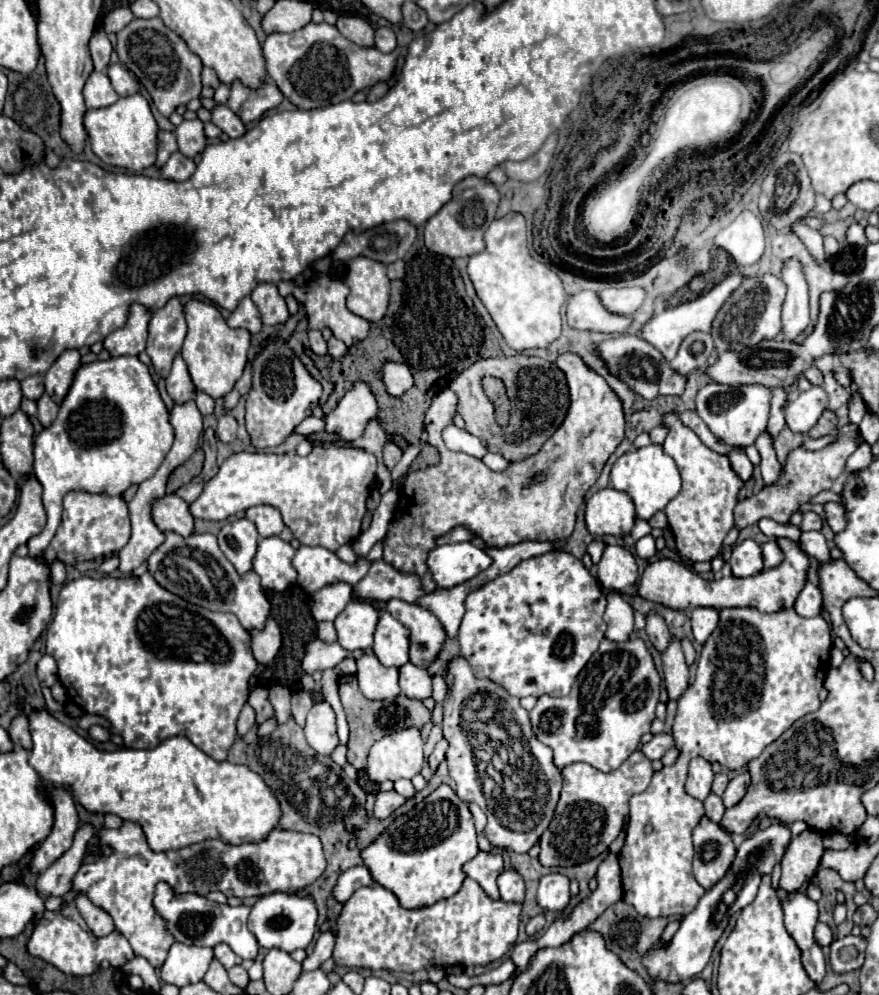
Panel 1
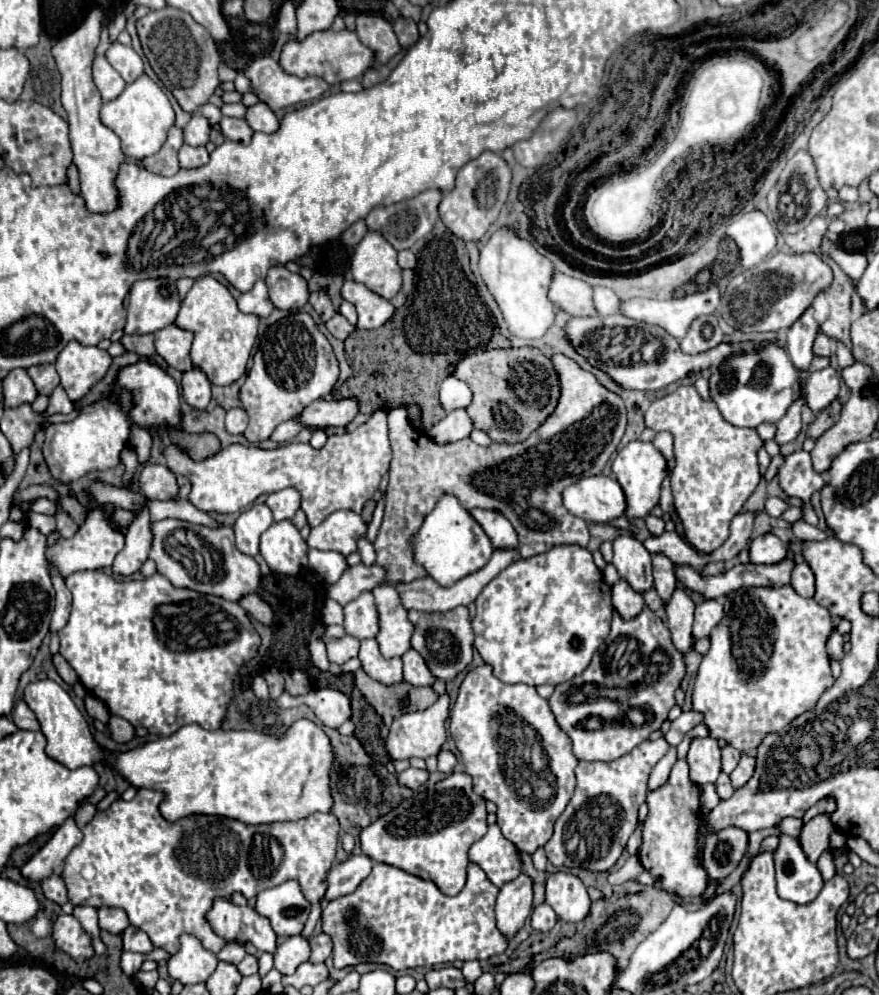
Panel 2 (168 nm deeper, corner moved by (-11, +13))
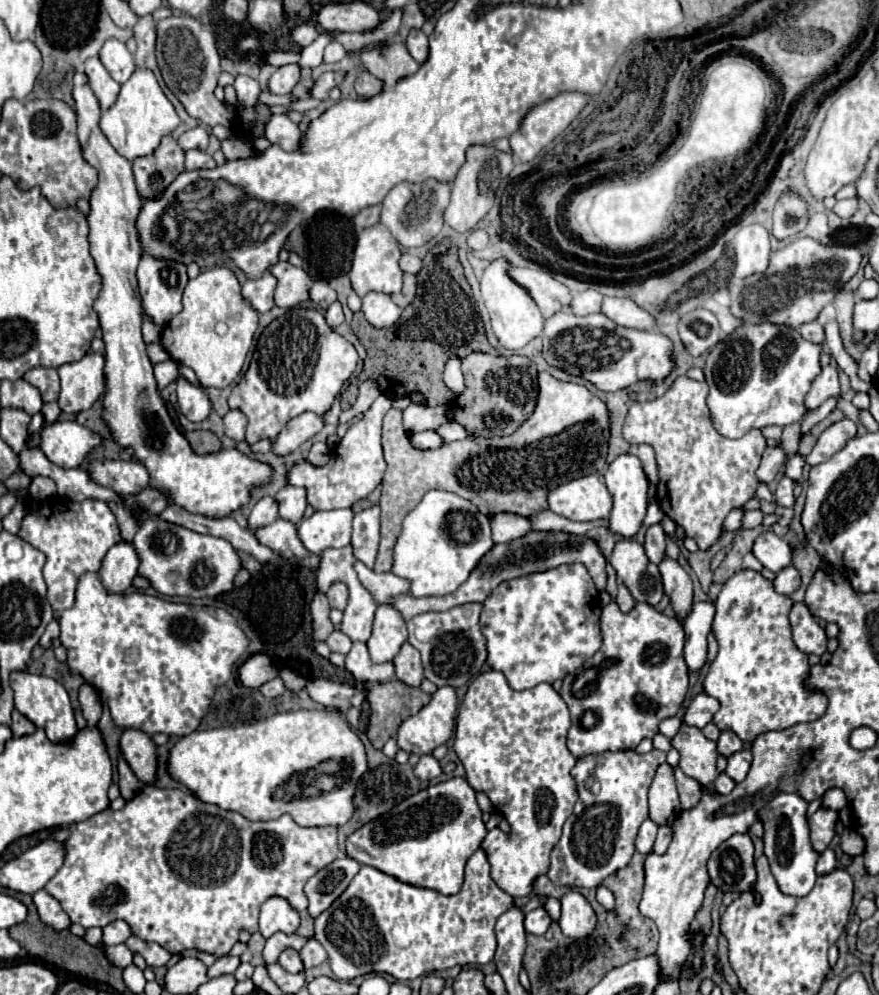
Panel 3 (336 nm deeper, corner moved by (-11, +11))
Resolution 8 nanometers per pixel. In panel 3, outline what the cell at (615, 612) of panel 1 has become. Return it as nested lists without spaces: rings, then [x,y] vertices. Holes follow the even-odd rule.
[[[619,581],[619,593],[617,593],[617,597],[615,597],[615,601],[617,601],[617,605],[619,605],[619,609],[623,611],[623,613],[629,613],[633,607],[635,607],[635,599],[631,597],[631,593],[629,593],[629,589]]]

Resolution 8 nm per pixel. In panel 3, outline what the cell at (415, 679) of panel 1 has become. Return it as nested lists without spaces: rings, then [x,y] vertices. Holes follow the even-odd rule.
[[[405,643],[399,651],[399,655],[393,659],[395,663],[395,671],[397,671],[397,679],[403,681],[405,685],[411,687],[419,687],[423,681],[423,667],[421,667],[421,659],[419,659],[419,651]]]

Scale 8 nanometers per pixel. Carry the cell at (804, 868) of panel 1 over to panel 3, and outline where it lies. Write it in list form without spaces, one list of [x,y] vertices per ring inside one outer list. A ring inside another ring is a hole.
[[[819,809],[813,817],[809,817],[809,829],[811,829],[811,845],[817,853],[823,853],[835,831],[833,831],[833,825],[837,821],[837,813],[835,811],[829,811],[829,809]]]

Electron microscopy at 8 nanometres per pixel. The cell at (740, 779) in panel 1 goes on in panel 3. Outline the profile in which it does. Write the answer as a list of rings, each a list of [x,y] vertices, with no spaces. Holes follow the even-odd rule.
[[[743,749],[743,751],[739,751],[739,753],[735,753],[735,755],[731,755],[729,759],[727,759],[727,775],[735,781],[735,783],[741,783],[745,777],[747,777],[747,773],[749,773],[749,767],[751,767],[751,751],[749,749]]]

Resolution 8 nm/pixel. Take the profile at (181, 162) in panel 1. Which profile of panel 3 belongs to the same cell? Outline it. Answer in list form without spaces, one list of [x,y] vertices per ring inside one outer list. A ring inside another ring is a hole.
[[[187,151],[185,153],[185,169],[213,169],[215,161],[209,153],[205,151]]]

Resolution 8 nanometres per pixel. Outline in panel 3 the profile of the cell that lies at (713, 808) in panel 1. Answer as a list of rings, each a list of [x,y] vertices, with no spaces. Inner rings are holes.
[[[719,773],[719,777],[715,779],[715,791],[721,795],[729,795],[733,787],[735,787],[735,781],[727,773]]]

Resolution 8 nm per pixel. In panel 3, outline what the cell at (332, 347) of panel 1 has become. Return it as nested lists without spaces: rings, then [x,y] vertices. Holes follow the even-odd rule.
[[[335,301],[335,303],[325,311],[325,321],[327,321],[327,325],[333,327],[333,329],[345,321],[343,311],[341,311],[341,303],[339,303],[339,301]]]

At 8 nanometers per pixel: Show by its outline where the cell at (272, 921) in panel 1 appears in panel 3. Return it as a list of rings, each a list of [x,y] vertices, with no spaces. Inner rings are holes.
[[[269,897],[263,905],[261,905],[261,925],[259,931],[261,935],[267,939],[273,933],[281,931],[281,933],[295,933],[299,927],[301,919],[299,919],[299,911],[291,909],[291,903],[283,897]]]

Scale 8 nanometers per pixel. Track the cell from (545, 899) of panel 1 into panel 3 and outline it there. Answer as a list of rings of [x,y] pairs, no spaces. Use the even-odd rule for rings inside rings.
[[[579,891],[565,893],[559,899],[559,903],[561,903],[561,917],[557,923],[563,935],[581,939],[595,929],[595,911]]]

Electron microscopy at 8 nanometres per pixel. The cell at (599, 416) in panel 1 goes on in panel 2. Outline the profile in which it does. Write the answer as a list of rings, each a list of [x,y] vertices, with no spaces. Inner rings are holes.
[[[553,355],[551,363],[561,387],[557,407],[523,443],[501,447],[499,443],[491,443],[483,447],[471,439],[461,439],[441,447],[425,433],[415,433],[413,439],[413,427],[407,421],[405,407],[389,411],[393,461],[385,491],[385,515],[375,539],[377,565],[387,571],[387,583],[393,585],[427,575],[423,567],[415,567],[407,539],[419,529],[423,515],[435,507],[439,495],[455,495],[467,509],[481,507],[507,515],[519,535],[519,553],[523,559],[557,545],[587,547],[587,523],[563,509],[561,491],[583,477],[603,471],[625,433],[627,417],[619,395],[599,385],[575,361],[565,355]]]

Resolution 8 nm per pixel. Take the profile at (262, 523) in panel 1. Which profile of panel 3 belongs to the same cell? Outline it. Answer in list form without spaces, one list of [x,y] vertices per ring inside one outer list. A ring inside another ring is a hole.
[[[283,487],[277,495],[275,495],[277,503],[279,503],[279,517],[291,521],[291,523],[299,523],[303,517],[303,511],[307,507],[305,501],[305,489],[303,487]]]

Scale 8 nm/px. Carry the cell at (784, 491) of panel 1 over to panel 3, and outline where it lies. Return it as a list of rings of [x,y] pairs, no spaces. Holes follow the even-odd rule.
[[[843,419],[839,423],[833,423],[817,439],[817,445],[807,455],[807,463],[813,467],[813,465],[819,465],[819,463],[831,459],[835,453],[839,453],[839,449],[843,449],[843,445],[847,445],[847,441],[851,437],[857,437],[855,421]]]

